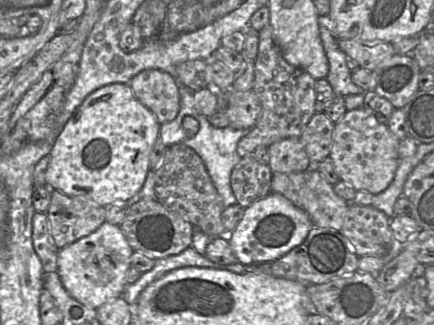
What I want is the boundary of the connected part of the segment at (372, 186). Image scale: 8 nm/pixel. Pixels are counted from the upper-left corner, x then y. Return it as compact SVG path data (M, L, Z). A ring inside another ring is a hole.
M365 109L348 110L335 123L329 158L332 160L339 181L356 191L367 191L373 195L384 191L394 178L400 158L399 139Z

